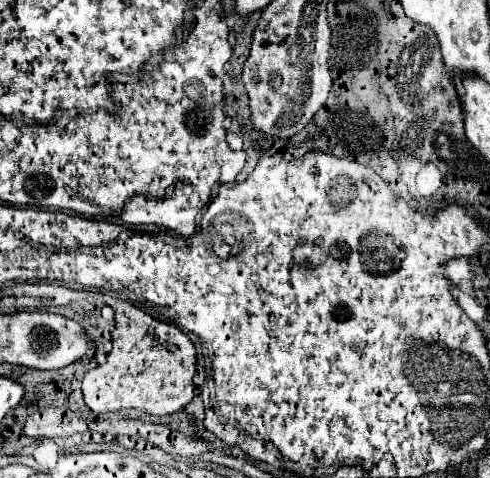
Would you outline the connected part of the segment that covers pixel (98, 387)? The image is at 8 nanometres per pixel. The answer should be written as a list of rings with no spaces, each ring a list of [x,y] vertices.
[[[109,296],[106,304],[115,310],[115,330],[111,334],[113,364],[109,352],[105,364],[85,372],[81,384],[85,404],[97,414],[115,412],[121,408],[137,408],[155,416],[175,414],[189,404],[195,396],[193,376],[197,368],[193,342],[175,326],[153,320],[129,302]]]

